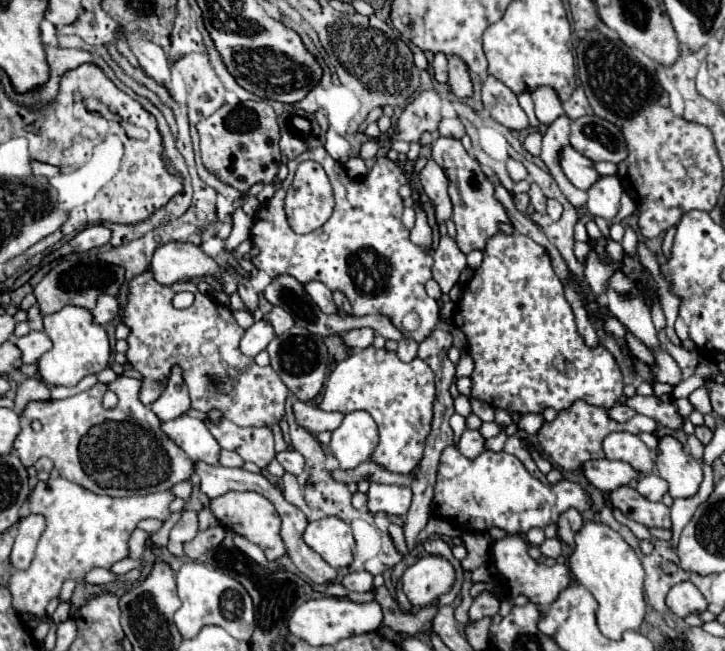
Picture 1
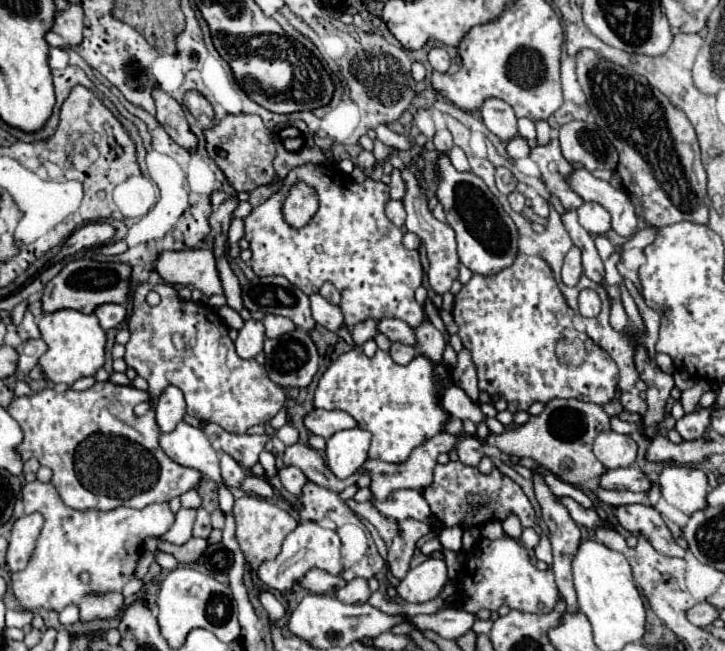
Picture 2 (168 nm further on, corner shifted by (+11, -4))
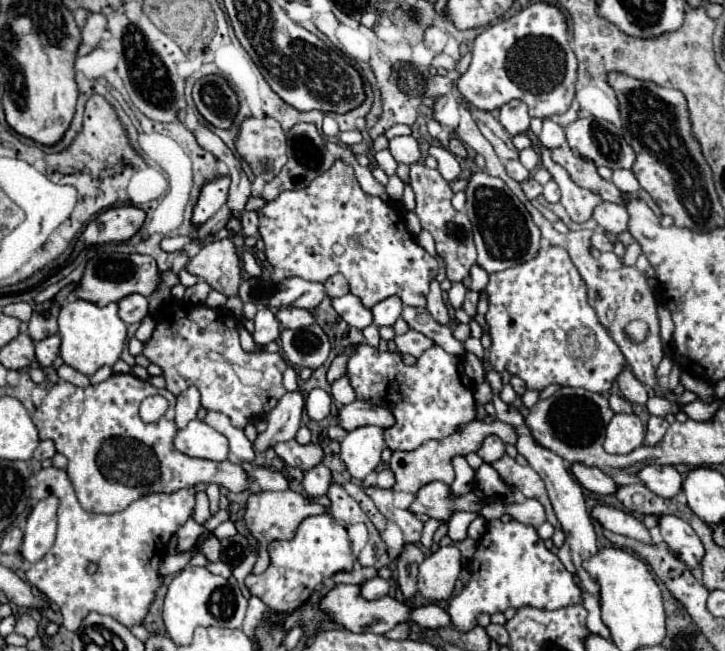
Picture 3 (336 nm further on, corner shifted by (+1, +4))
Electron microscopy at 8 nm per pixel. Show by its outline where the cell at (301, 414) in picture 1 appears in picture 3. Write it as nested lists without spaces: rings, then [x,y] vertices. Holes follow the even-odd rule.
[[[354,400],[348,406],[342,406],[338,412],[338,422],[344,430],[354,430],[360,426],[378,426],[378,428],[390,428],[394,426],[394,416],[384,406],[374,406],[366,400]]]

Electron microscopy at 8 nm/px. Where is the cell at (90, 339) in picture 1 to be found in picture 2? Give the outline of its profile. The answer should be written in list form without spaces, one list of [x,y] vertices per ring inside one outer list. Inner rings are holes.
[[[58,310],[54,314],[44,314],[38,322],[42,340],[48,344],[46,354],[40,356],[38,366],[42,368],[46,380],[52,384],[72,386],[82,376],[94,376],[104,366],[104,344],[106,332],[100,328],[94,314],[80,314],[78,310]]]

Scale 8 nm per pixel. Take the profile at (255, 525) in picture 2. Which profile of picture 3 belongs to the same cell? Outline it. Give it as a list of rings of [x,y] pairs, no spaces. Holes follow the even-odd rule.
[[[284,490],[284,492],[258,492],[252,494],[248,498],[246,504],[246,526],[252,532],[252,536],[258,540],[260,544],[260,554],[258,554],[258,562],[252,570],[252,574],[262,574],[266,570],[266,566],[270,564],[268,560],[268,552],[266,546],[274,540],[290,540],[298,528],[298,524],[306,518],[306,516],[314,516],[314,514],[326,514],[328,510],[324,506],[320,506],[318,502],[312,502],[308,496],[302,496],[294,490]]]

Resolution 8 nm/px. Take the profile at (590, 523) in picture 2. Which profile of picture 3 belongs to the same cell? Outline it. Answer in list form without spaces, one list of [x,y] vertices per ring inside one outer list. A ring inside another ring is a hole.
[[[596,506],[592,510],[592,516],[604,528],[608,528],[610,532],[616,532],[616,534],[622,534],[622,536],[628,536],[628,538],[652,544],[650,532],[642,524],[642,520],[638,520],[636,516],[632,516],[632,514],[624,512],[624,510],[618,510],[618,508],[612,508],[612,506]]]

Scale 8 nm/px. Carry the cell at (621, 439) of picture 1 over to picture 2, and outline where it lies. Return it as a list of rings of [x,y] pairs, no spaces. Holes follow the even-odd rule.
[[[600,432],[594,440],[594,454],[606,468],[632,466],[636,460],[636,442],[618,432]]]

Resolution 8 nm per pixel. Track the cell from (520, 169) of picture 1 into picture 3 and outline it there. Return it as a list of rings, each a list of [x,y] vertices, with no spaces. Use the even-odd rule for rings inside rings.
[[[508,160],[506,162],[506,172],[508,172],[510,178],[514,178],[518,182],[524,182],[530,176],[530,172],[520,164],[520,160]]]

